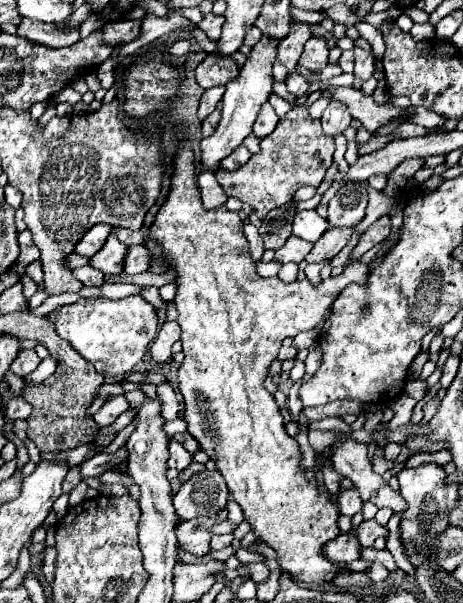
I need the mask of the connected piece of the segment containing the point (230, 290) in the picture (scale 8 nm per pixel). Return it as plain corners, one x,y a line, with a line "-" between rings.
183,138
173,158
169,194
149,228
149,236
163,248
167,266
177,272
177,294
173,302
177,304
179,312
177,322
181,326
185,354
185,360
179,366
179,388
185,400
183,418
189,426
189,434
197,438
201,450
205,450
209,458
215,460
235,502
243,508
251,530
277,552
281,568
303,582
331,582
335,572
339,572
343,566
331,564
327,558
323,558
321,546
339,534
339,508
329,500
327,494
317,492
315,480
309,482
305,478
303,468
299,466
299,444
285,432
283,416
275,404
275,398
265,390
263,382
271,362
277,358
281,342
289,336
297,336
303,330
315,328
323,320
327,308
335,302
335,296
339,296
347,284
364,284
367,281
369,266
357,260
347,264
339,276
331,276
319,286
311,286
307,278
289,284
277,276
261,278
249,256
249,242
243,234
243,226
245,224
241,218
235,212
229,212
225,206
207,210
201,204
199,186
195,180
195,154
191,140

